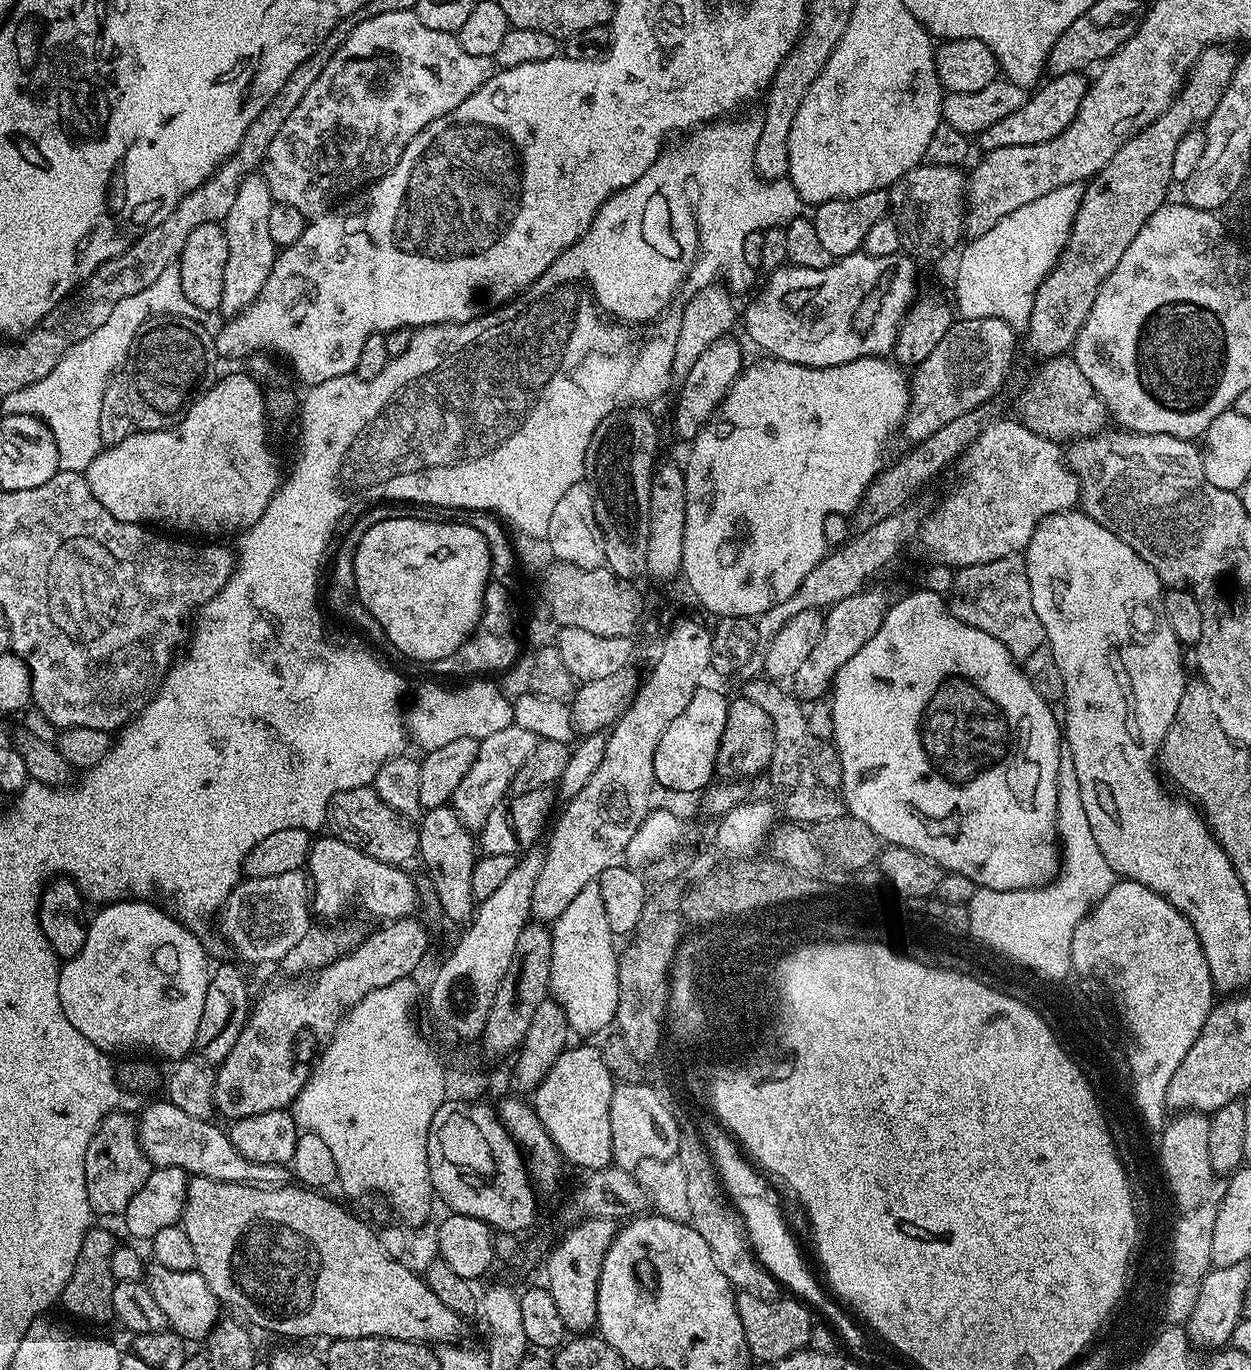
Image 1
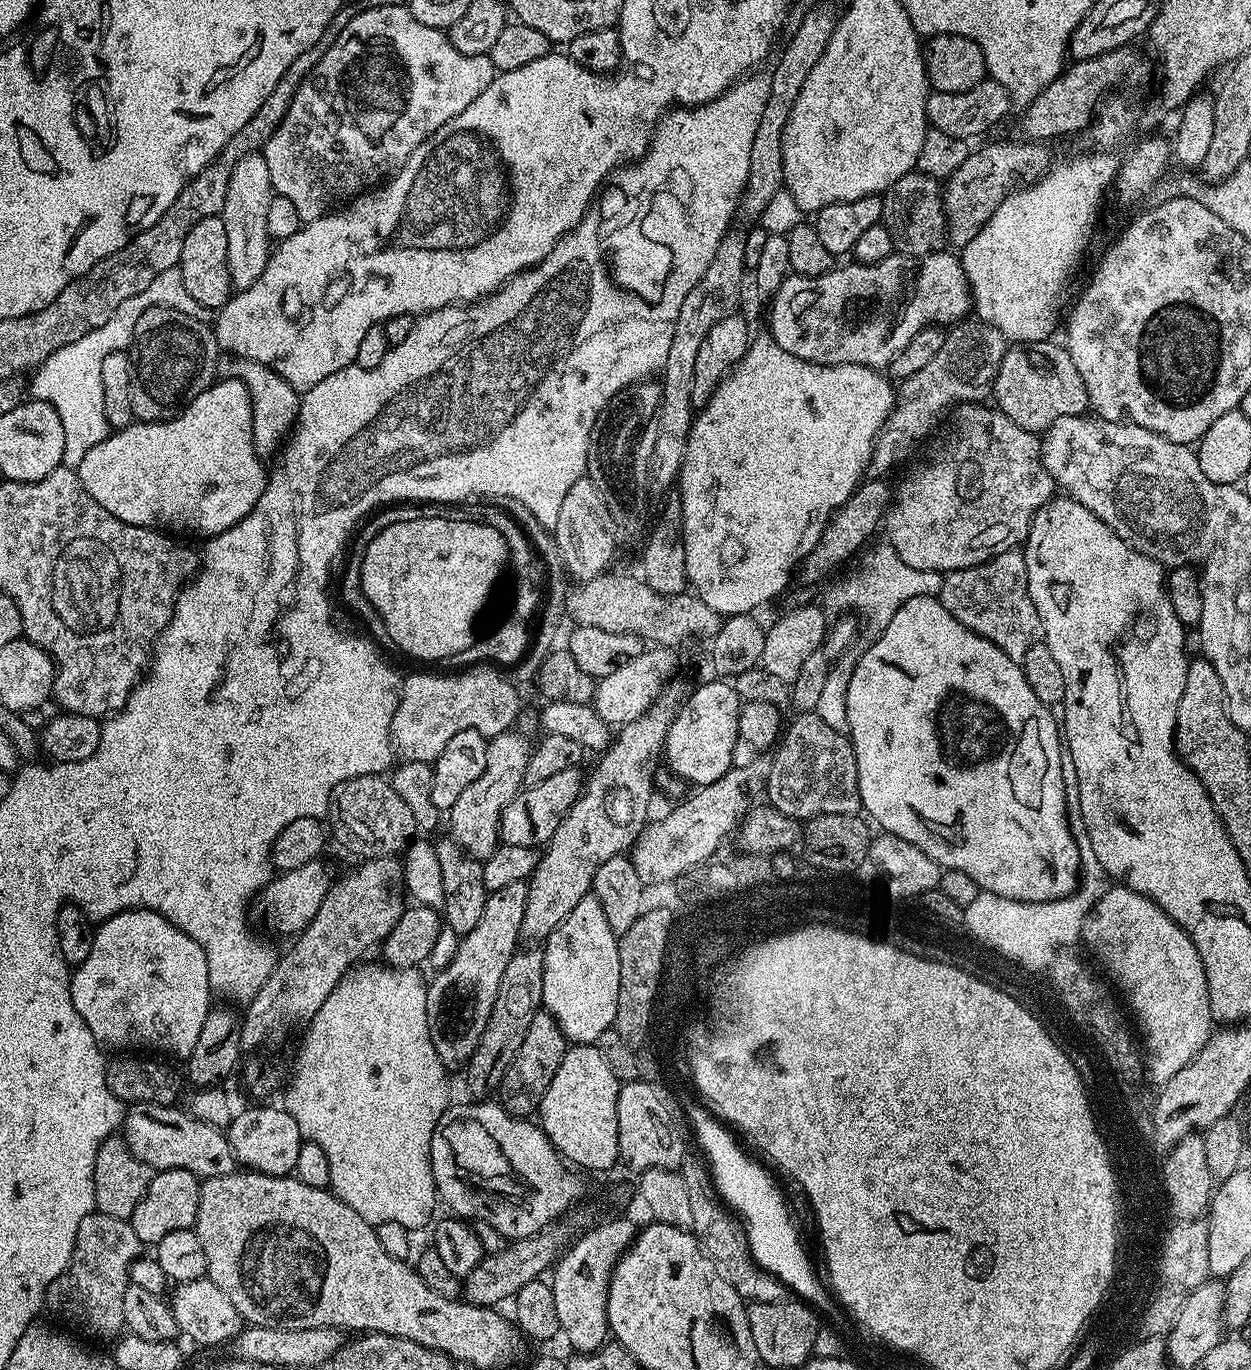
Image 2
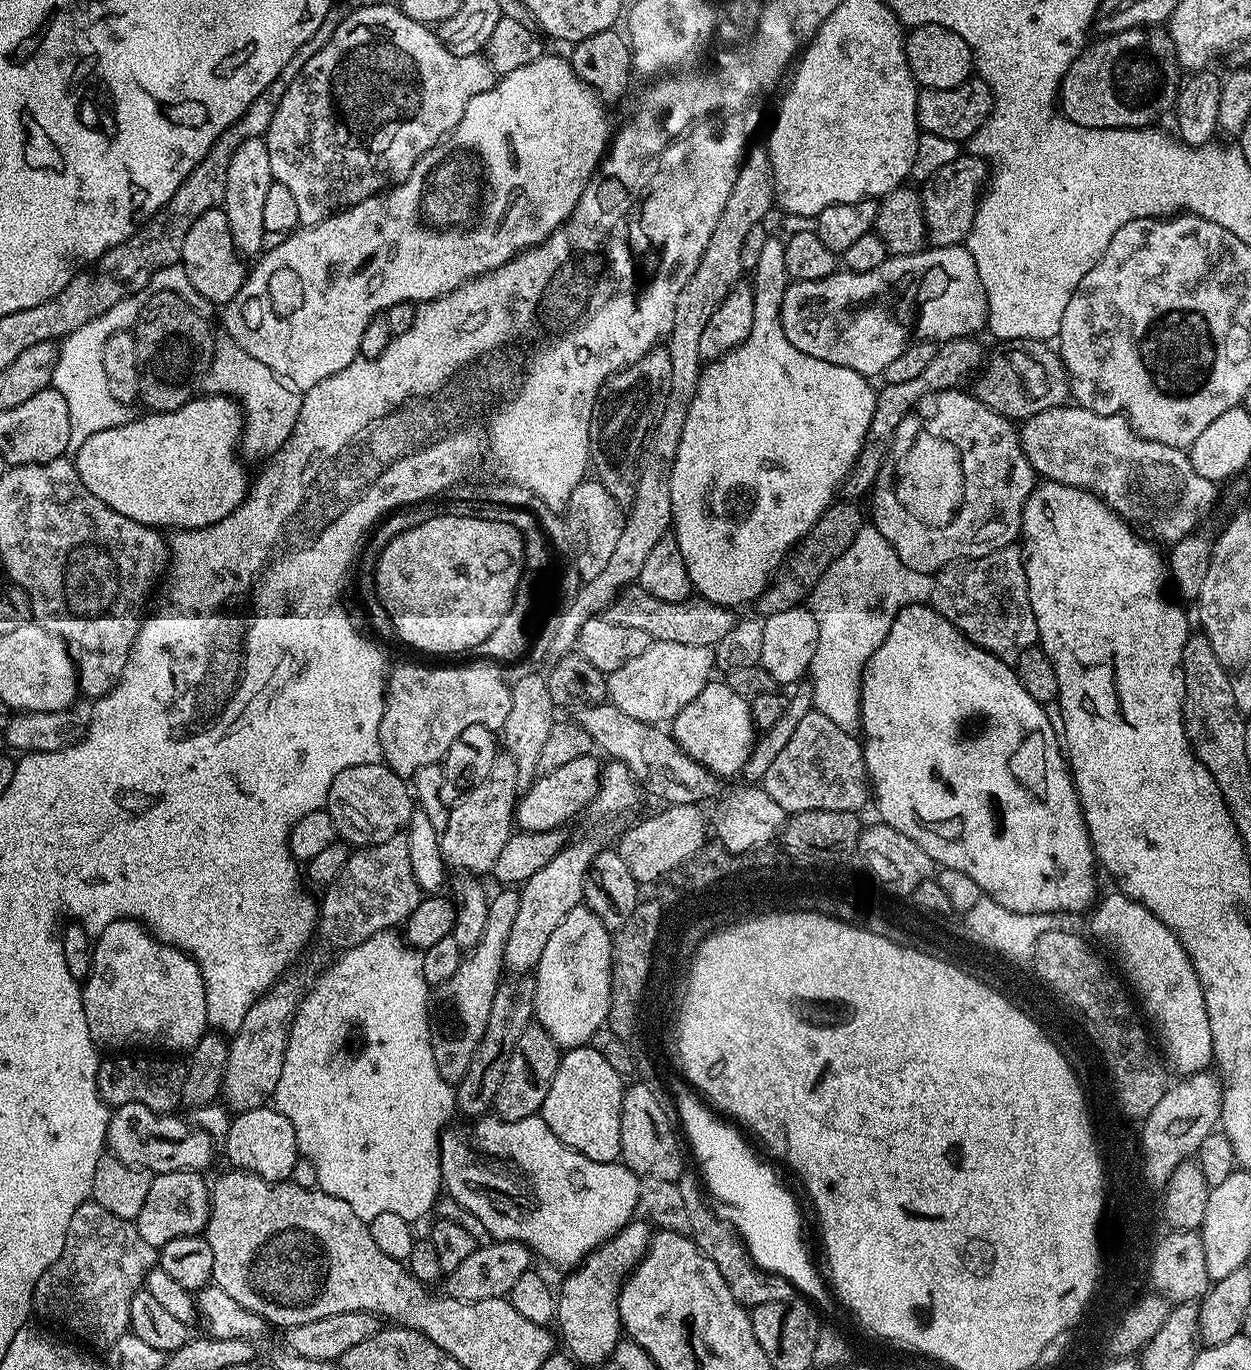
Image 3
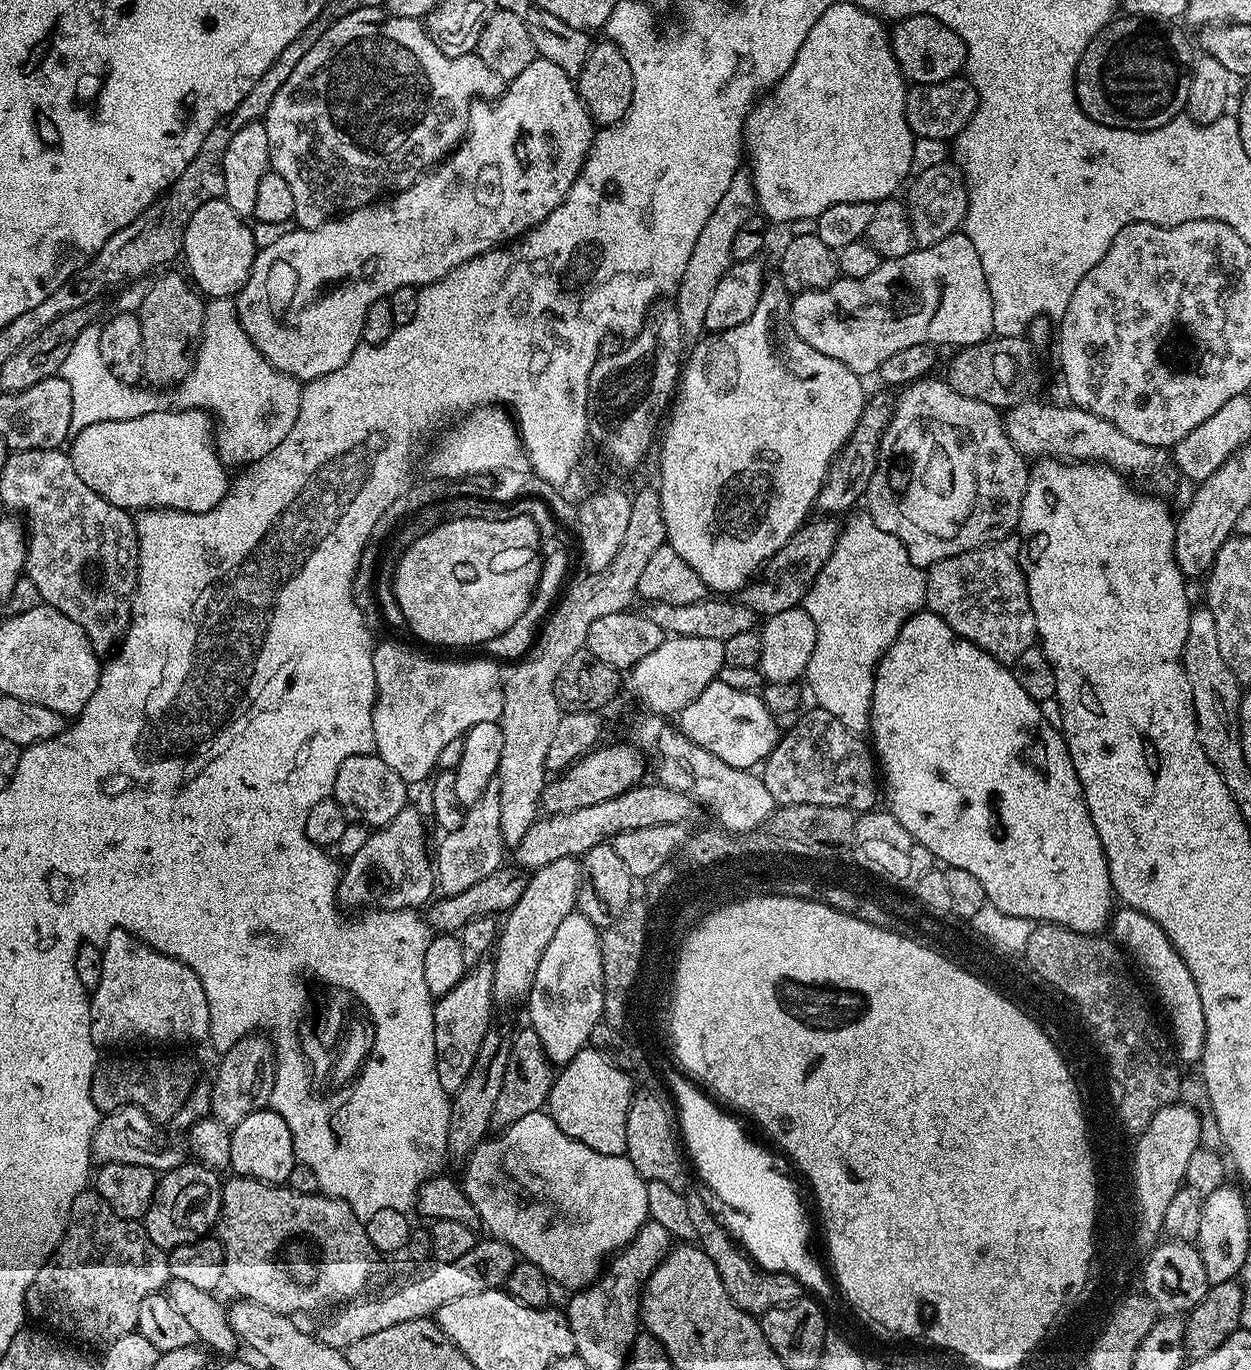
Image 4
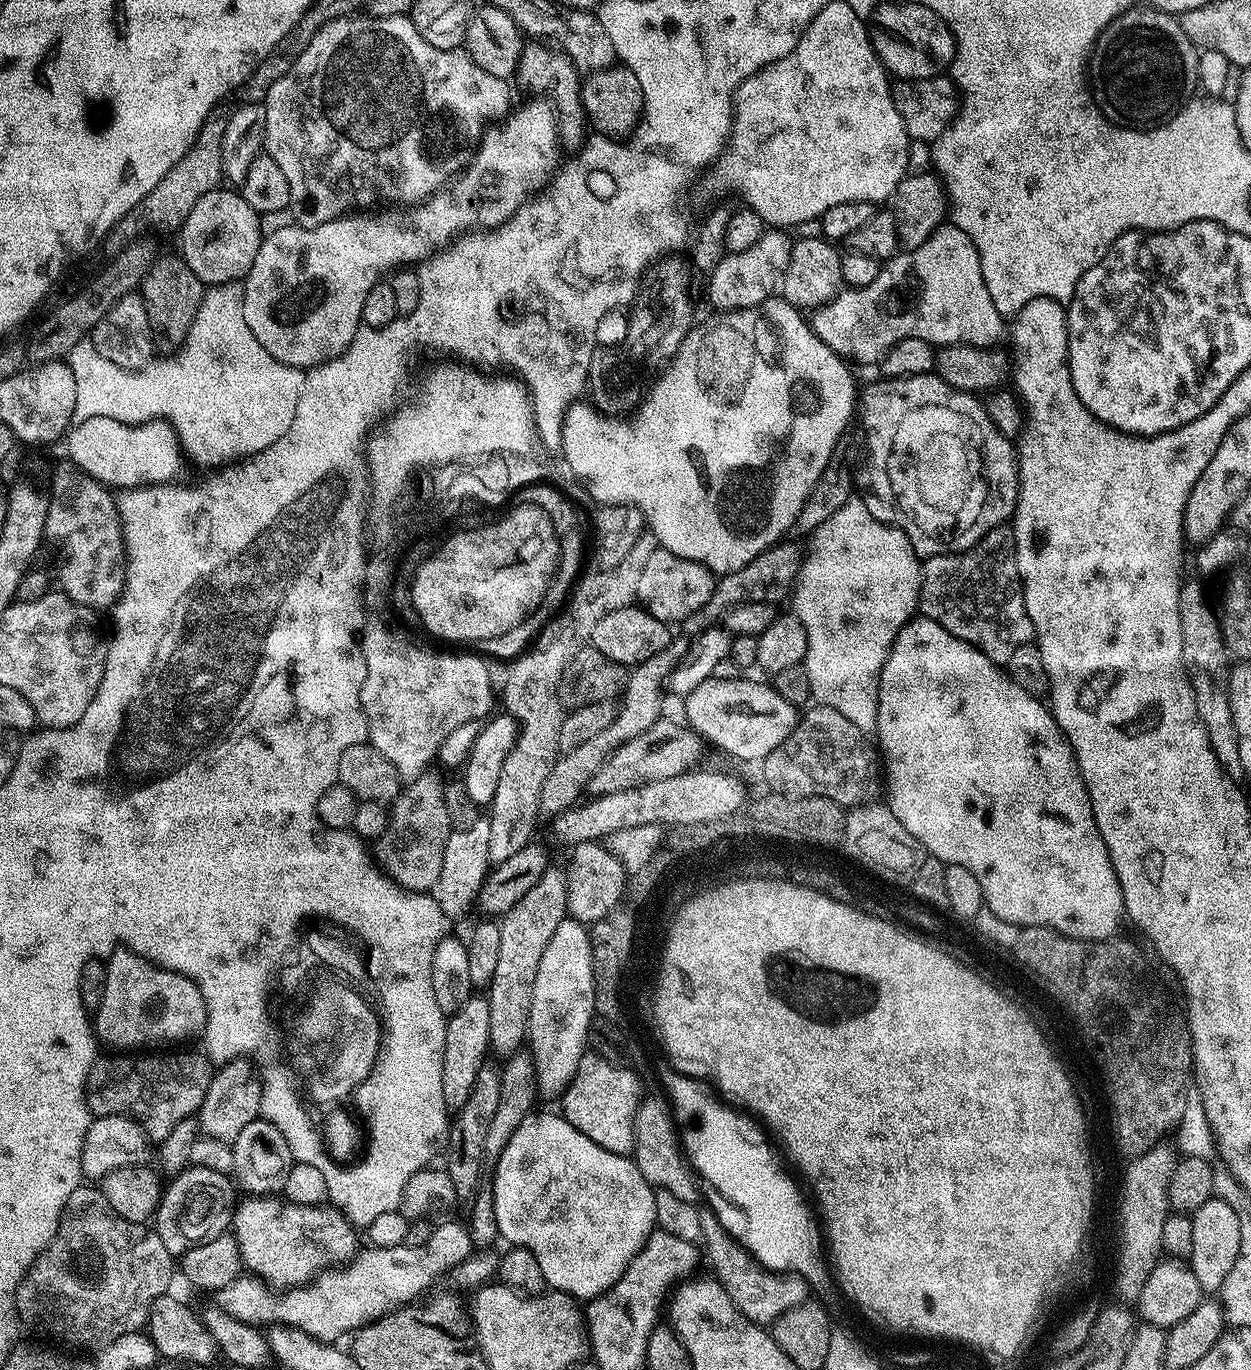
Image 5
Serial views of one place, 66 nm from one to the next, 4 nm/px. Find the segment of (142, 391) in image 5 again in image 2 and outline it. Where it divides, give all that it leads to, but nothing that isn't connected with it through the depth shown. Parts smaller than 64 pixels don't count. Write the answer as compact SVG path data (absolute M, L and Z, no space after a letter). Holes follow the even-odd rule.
M113 319L106 322L106 326L86 334L86 338L78 338L78 342L70 342L70 346L54 350L54 354L50 354L50 358L46 358L31 373L31 399L50 402L58 410L58 418L62 418L62 434L66 438L64 464L73 470L79 469L80 460L86 458L86 450L110 435L106 406L102 398L102 358L117 351L117 326L117 321ZM239 358L229 359L229 364L223 365L222 372L225 377L241 380L250 394L252 403L252 444L256 453L262 458L279 453L282 445L287 441L291 431L296 426L296 415L300 409L301 393L295 392L282 377L265 364L253 360Z

